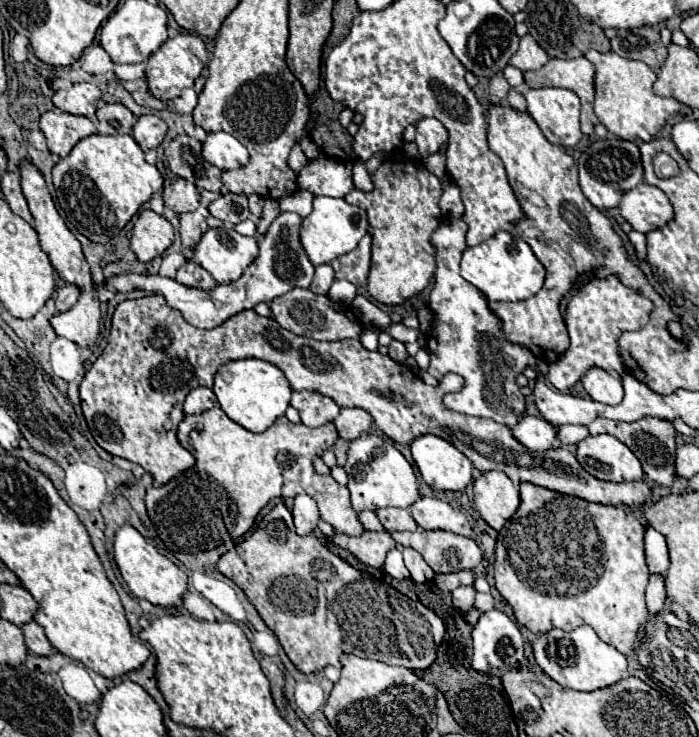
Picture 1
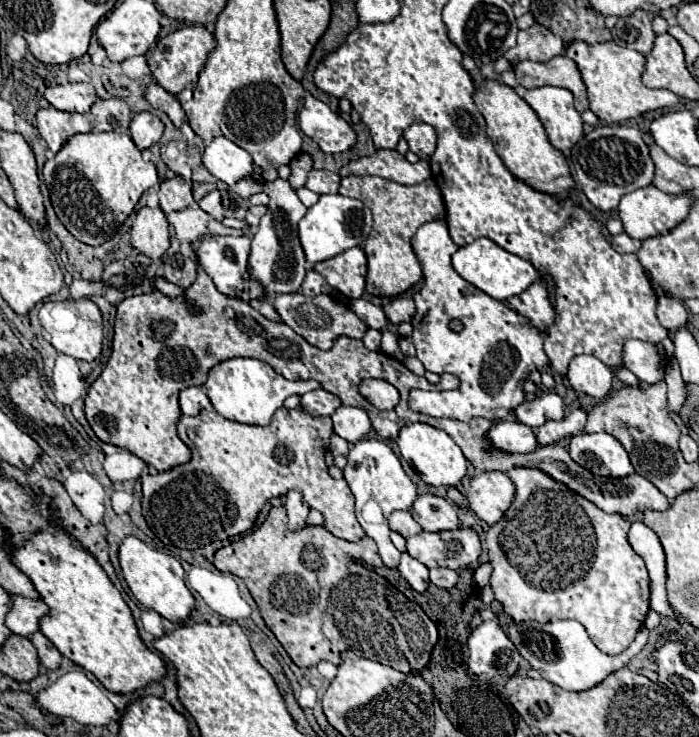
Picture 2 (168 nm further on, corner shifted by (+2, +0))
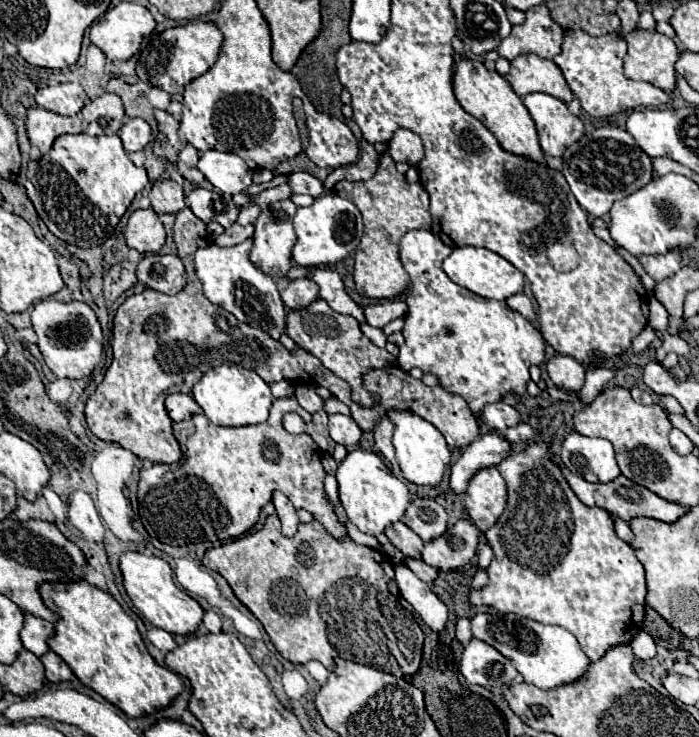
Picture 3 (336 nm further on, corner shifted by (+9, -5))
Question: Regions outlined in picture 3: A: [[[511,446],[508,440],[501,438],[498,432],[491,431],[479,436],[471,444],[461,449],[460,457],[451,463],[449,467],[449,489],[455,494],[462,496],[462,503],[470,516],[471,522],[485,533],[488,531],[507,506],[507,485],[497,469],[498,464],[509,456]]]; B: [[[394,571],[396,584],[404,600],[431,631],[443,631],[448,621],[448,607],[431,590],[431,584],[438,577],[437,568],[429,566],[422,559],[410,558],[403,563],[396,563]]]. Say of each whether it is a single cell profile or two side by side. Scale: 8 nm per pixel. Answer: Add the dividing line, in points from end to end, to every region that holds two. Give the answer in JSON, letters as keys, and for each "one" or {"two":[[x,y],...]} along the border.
{"A":{"two":[[496,467],[492,465],[478,469],[468,479],[466,489],[462,495]]},"B":{"two":[[402,563],[416,574],[430,585]]}}

